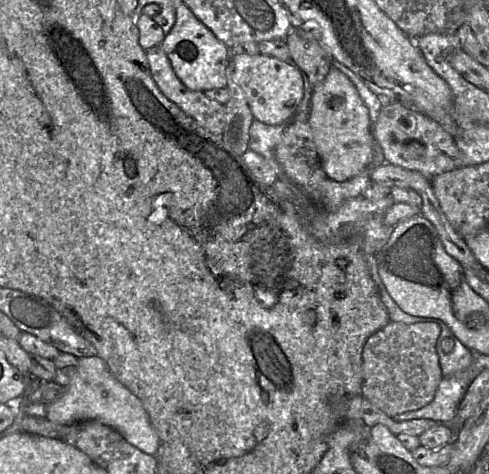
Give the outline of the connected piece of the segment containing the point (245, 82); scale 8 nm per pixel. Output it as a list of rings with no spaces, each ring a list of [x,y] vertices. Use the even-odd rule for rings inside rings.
[[[236,54],[232,62],[235,81],[243,90],[254,119],[271,126],[290,123],[304,95],[301,70],[293,63],[262,54]]]

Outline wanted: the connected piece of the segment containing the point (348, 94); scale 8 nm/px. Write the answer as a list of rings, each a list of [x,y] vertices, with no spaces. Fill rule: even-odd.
[[[331,67],[322,82],[313,89],[309,125],[322,168],[330,179],[348,180],[371,163],[374,143],[368,109],[352,81],[335,67]]]

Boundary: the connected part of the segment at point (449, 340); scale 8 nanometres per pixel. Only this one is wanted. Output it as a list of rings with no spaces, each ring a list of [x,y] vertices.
[[[432,319],[440,326],[440,336],[436,342],[443,377],[449,377],[457,371],[464,370],[473,361],[473,352],[464,346],[443,322]]]

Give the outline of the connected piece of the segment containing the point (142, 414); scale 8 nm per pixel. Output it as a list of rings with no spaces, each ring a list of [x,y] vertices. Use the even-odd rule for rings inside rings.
[[[98,355],[78,358],[78,366],[69,385],[57,400],[46,406],[45,417],[59,424],[96,420],[117,430],[144,453],[156,455],[159,448],[159,437],[141,400],[114,377]]]

